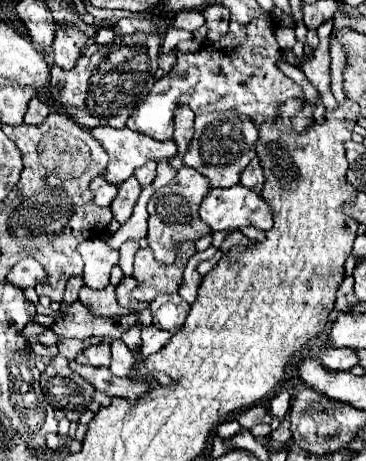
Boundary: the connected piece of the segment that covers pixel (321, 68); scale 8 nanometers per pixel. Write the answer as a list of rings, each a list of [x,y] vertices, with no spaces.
[[[325,21],[318,29],[317,34],[319,38],[319,48],[315,48],[313,56],[309,60],[303,62],[301,70],[305,72],[307,80],[319,90],[319,96],[321,96],[321,102],[325,108],[333,110],[337,108],[337,100],[331,92],[331,76],[329,76],[329,64],[331,64],[330,58],[330,34],[332,27],[329,27],[329,21]]]

